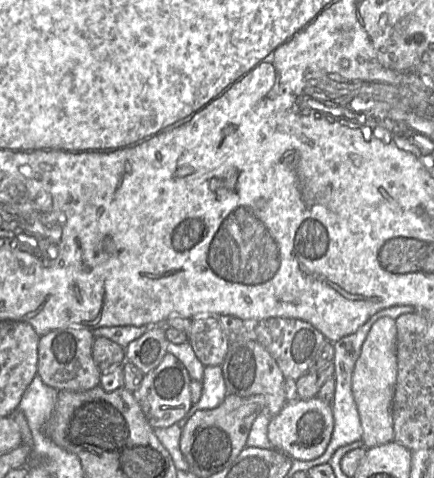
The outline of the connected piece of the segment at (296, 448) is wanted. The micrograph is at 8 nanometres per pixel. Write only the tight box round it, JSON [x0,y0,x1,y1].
[268,397,334,460]

